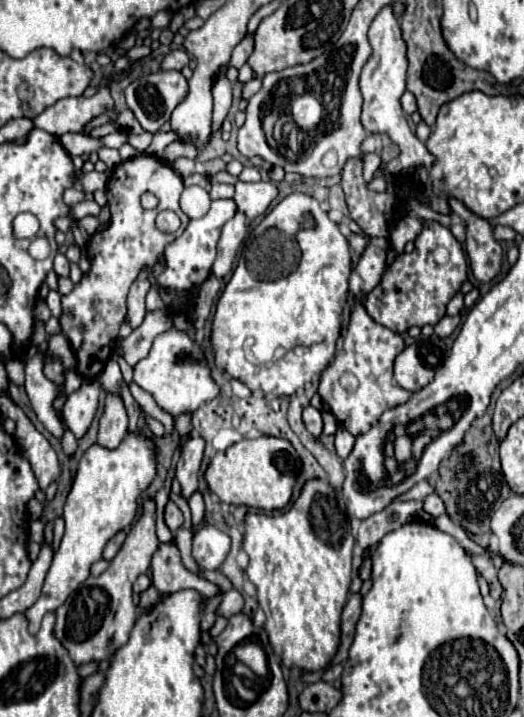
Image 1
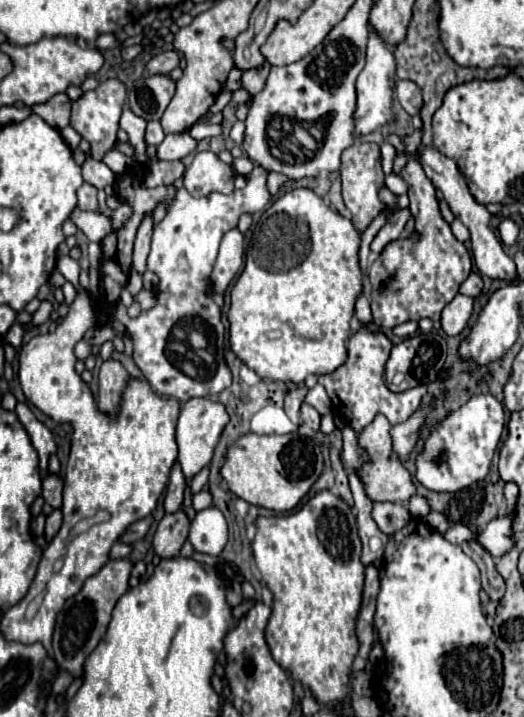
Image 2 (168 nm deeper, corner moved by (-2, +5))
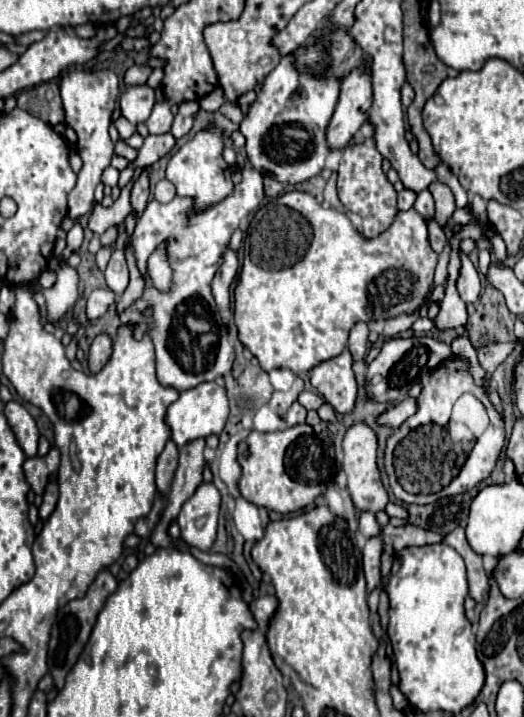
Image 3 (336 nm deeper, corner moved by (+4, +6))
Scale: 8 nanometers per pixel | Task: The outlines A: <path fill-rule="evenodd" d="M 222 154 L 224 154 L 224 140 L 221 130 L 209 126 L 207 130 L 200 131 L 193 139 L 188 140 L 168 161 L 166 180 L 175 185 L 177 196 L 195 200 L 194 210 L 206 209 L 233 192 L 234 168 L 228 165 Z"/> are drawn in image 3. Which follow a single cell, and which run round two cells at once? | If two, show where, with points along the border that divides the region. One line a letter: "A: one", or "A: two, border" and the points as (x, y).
A: one

